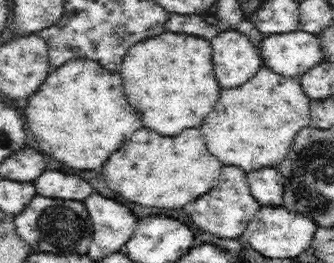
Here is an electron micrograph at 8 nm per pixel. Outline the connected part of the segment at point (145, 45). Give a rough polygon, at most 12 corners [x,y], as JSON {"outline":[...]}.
{"outline":[[169,30],[120,75],[144,127],[172,137],[218,99],[206,39]]}

